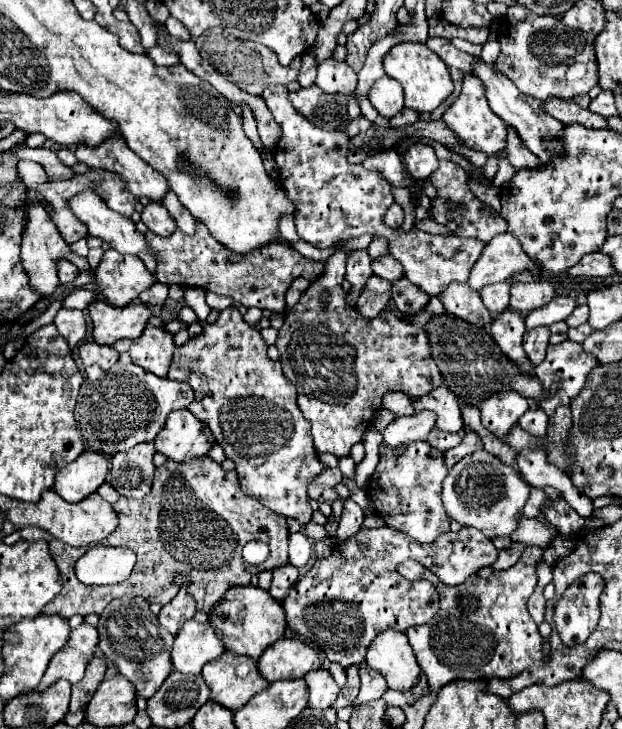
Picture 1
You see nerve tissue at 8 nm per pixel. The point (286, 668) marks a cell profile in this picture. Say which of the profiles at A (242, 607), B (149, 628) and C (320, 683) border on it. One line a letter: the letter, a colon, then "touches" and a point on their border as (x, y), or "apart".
A: touches (270, 645)
B: apart
C: touches (310, 671)

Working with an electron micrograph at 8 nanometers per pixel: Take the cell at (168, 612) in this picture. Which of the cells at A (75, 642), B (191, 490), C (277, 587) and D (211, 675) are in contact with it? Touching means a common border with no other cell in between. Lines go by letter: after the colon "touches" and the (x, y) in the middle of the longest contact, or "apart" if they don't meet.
A: apart
B: touches (192, 600)
C: apart
D: apart

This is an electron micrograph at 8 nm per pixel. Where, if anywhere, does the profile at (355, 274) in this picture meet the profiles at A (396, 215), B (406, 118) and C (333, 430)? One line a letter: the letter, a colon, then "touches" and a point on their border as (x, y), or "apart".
A: apart
B: apart
C: touches (345, 264)

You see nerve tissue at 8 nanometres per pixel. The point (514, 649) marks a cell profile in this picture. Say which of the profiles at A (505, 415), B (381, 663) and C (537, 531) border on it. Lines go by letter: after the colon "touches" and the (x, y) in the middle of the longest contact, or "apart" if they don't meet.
A: apart
B: touches (413, 652)
C: touches (537, 545)

